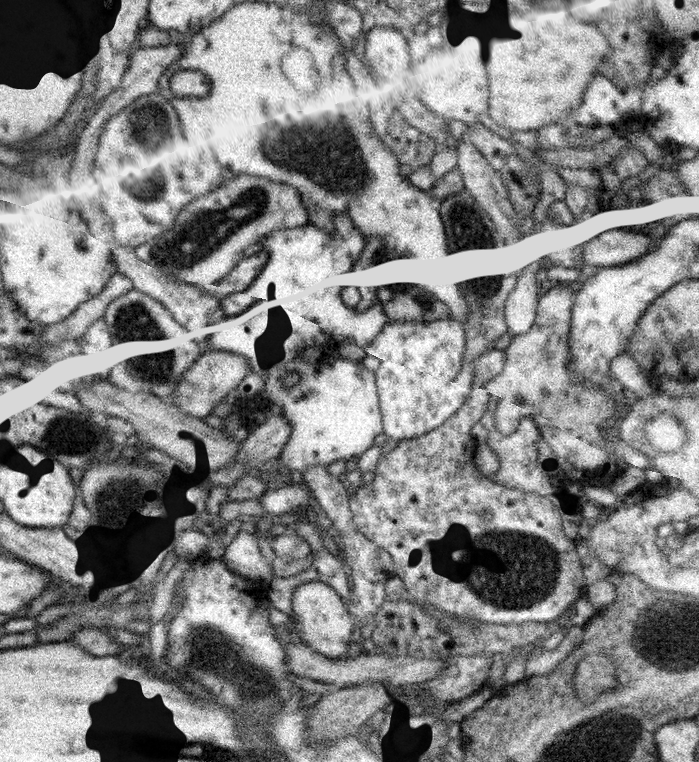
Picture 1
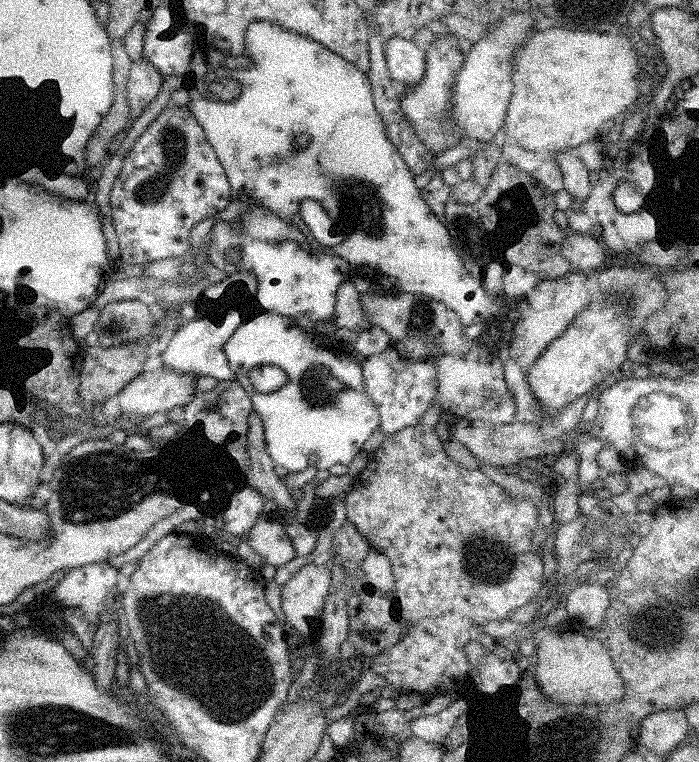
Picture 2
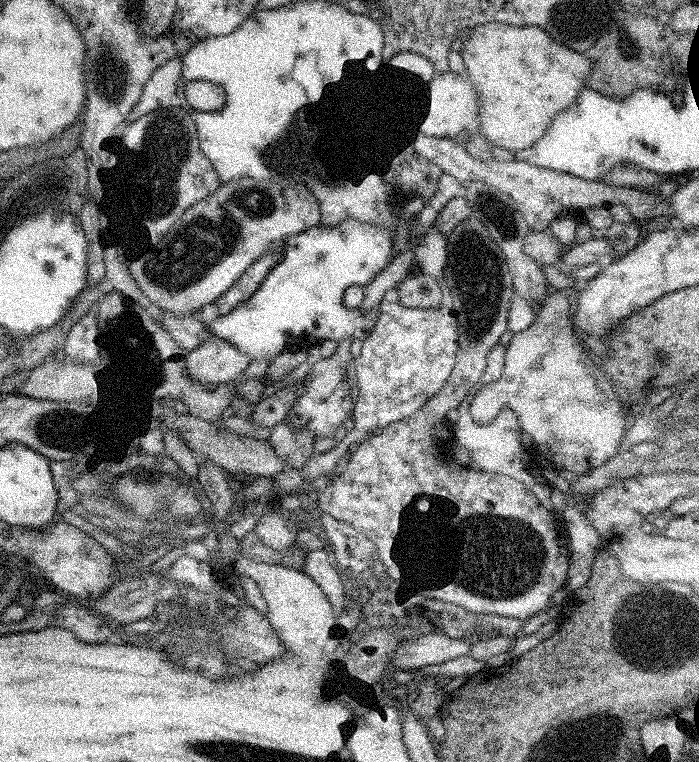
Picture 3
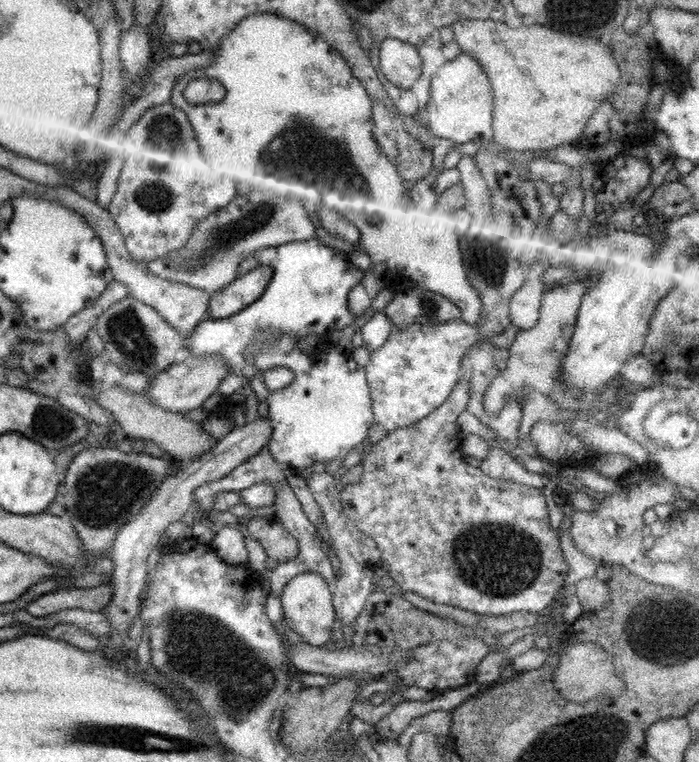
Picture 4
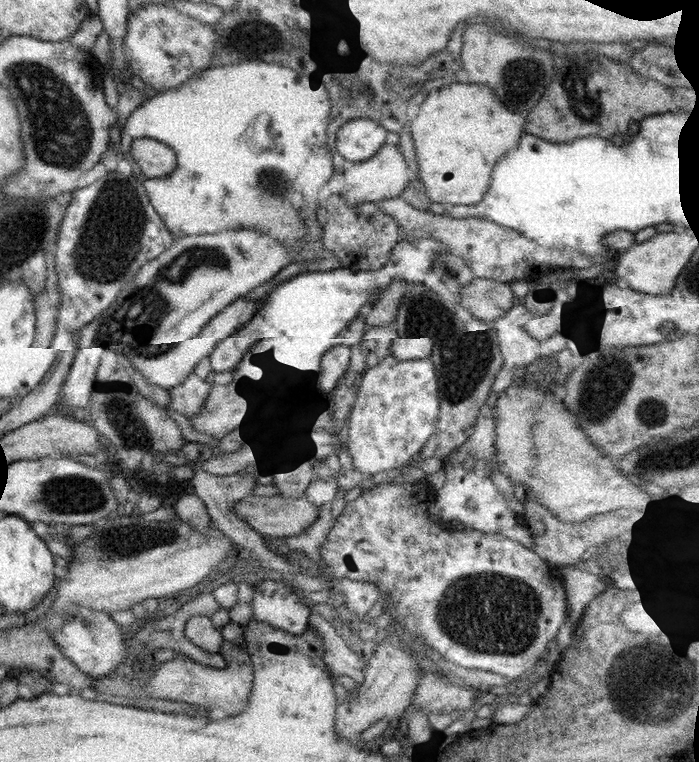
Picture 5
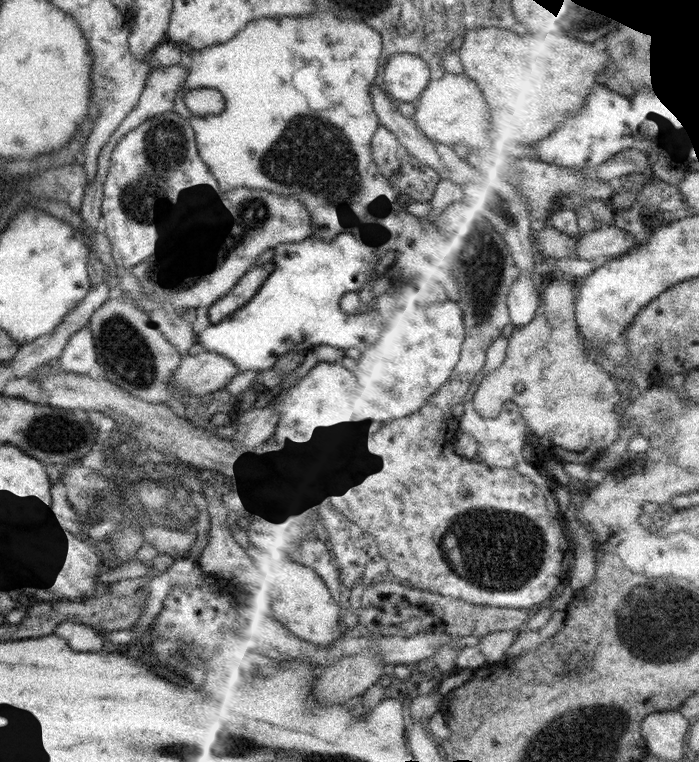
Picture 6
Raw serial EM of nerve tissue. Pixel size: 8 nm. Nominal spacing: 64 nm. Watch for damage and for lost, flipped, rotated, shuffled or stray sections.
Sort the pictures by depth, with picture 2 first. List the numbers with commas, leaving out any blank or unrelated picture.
2, 4, 1, 6, 3, 5

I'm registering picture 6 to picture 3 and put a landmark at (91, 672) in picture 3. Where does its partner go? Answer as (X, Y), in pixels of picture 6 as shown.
(88, 679)

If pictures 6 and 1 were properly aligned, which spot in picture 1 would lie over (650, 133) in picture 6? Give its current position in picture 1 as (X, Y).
(641, 121)

